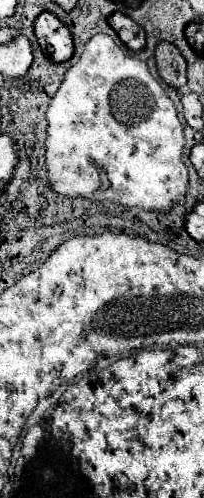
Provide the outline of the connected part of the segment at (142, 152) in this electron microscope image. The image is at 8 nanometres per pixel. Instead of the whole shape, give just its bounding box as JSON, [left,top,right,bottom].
[45,34,187,212]

